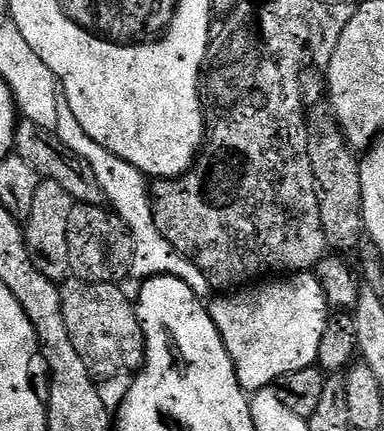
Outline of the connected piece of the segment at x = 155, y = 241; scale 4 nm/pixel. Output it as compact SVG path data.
M63 91L58 93L57 103L58 125L55 134L60 138L61 145L65 149L74 151L74 155L82 155L82 159L86 159L86 163L90 163L90 168L98 179L98 187L102 187L104 192L105 202L113 213L117 213L124 220L126 227L134 231L131 276L133 278L140 277L139 279L177 277L182 279L182 283L186 283L186 287L190 287L190 291L194 291L194 295L198 295L202 299L211 298L214 290L206 279L206 275L202 275L202 271L198 271L198 267L194 267L194 263L190 263L190 259L183 257L158 231L152 214L149 178L145 177L142 171L138 171L138 167L134 167L118 155L106 151L106 147L102 147L102 143L94 143L94 139L90 139L90 135L86 135L86 131L82 131L78 119L74 119L74 111L70 111L70 103Z

